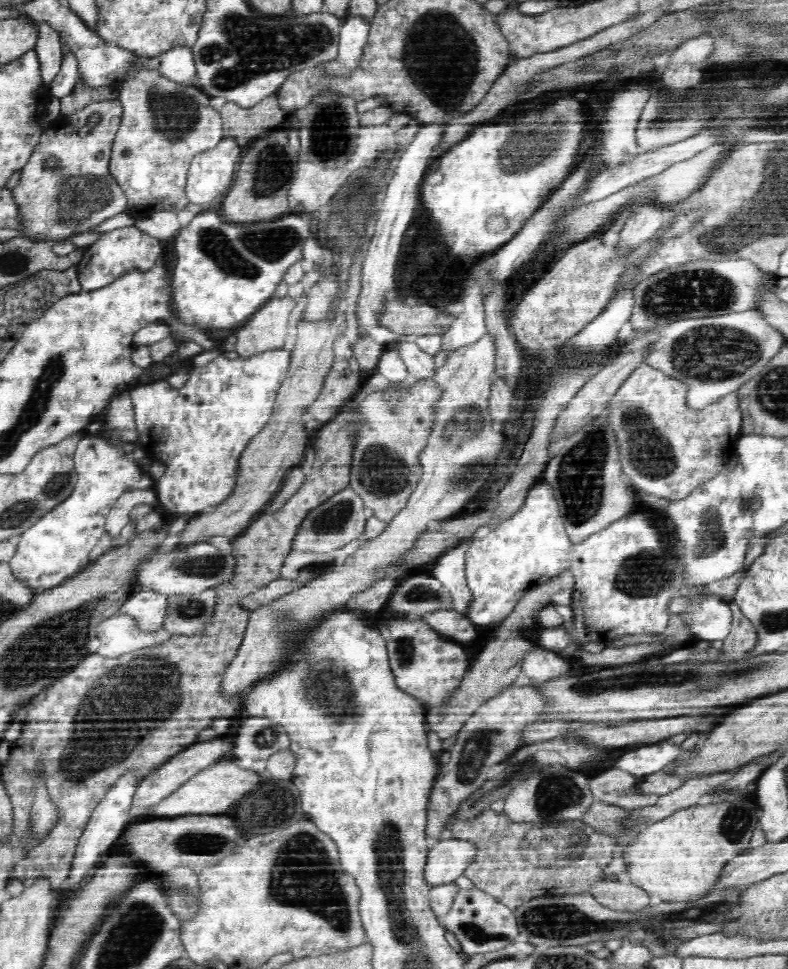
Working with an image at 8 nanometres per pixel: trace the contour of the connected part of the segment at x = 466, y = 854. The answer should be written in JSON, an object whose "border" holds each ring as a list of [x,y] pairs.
{"border":[[[456,838],[439,841],[427,854],[424,877],[432,888],[454,883],[465,874],[474,860],[474,843]]]}

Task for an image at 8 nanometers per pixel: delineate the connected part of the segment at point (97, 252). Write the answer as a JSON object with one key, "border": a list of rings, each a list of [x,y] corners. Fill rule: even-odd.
{"border":[[[135,226],[116,228],[100,234],[93,244],[83,249],[83,260],[76,266],[82,290],[93,291],[108,286],[126,271],[148,271],[162,258],[161,241]]]}

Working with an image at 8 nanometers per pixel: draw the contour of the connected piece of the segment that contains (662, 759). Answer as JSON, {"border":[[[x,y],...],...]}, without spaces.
{"border":[[[656,742],[650,746],[642,746],[642,748],[628,748],[624,752],[624,756],[620,756],[614,766],[623,771],[630,772],[631,775],[643,777],[669,765],[678,754],[680,748],[674,748],[674,744],[668,742]]]}

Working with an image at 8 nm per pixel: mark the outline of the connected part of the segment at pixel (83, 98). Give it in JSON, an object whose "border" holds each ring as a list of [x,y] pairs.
{"border":[[[82,76],[78,80],[78,84],[74,87],[74,90],[60,98],[61,102],[61,114],[70,116],[81,108],[86,108],[94,101],[100,100],[116,100],[119,98],[119,93],[112,91],[110,87],[88,87],[83,82]]]}

